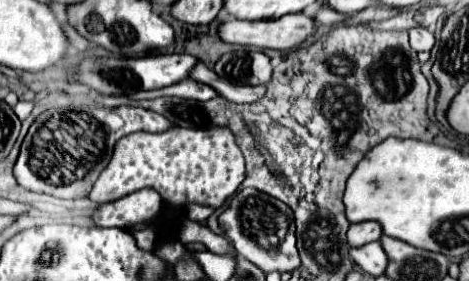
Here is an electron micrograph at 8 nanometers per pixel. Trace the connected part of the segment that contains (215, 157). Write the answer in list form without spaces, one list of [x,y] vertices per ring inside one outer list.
[[[170,127],[162,133],[130,133],[122,137],[112,153],[108,167],[100,173],[89,198],[99,204],[115,201],[143,187],[153,188],[162,197],[166,209],[160,215],[162,239],[176,239],[184,207],[188,203],[222,207],[246,177],[244,157],[230,129],[182,129]]]

